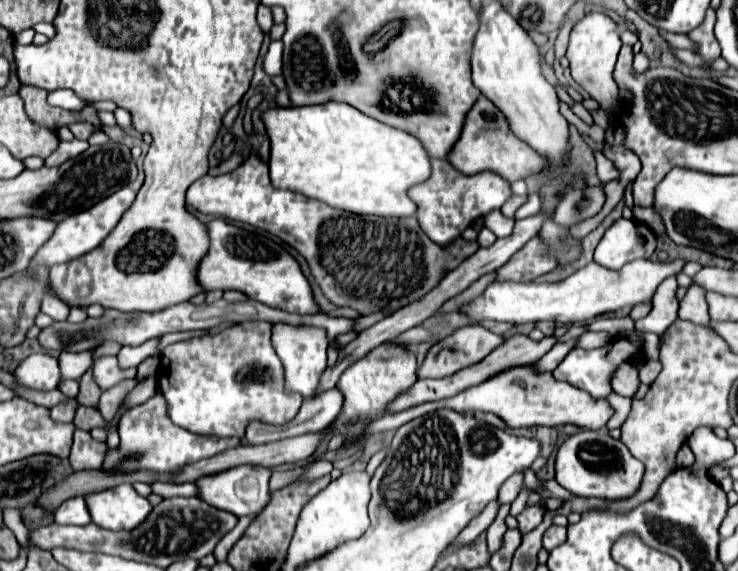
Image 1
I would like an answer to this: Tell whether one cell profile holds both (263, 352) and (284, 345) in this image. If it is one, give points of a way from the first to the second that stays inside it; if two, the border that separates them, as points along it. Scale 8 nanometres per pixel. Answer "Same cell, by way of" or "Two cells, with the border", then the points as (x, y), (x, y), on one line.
Two cells, with the border (273, 325), (271, 341), (278, 358), (280, 358), (283, 364), (285, 391), (291, 395), (300, 395), (304, 402)

